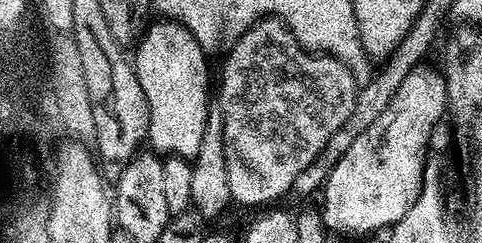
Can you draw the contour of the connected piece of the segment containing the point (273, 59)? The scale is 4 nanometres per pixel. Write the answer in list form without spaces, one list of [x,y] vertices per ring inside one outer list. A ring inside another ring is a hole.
[[[276,18],[257,20],[242,36],[238,36],[236,40],[232,41],[230,48],[233,49],[226,54],[225,65],[221,68],[221,93],[218,96],[216,93],[215,96],[216,103],[223,114],[223,142],[225,143],[225,157],[227,158],[229,195],[234,201],[238,200],[241,204],[265,204],[261,206],[269,206],[272,205],[269,204],[272,200],[277,200],[280,196],[284,197],[293,189],[295,178],[299,178],[299,174],[303,174],[303,170],[307,170],[307,166],[311,166],[315,162],[315,158],[321,153],[323,146],[327,146],[331,134],[335,134],[335,130],[339,130],[339,126],[343,126],[343,122],[347,122],[347,114],[351,114],[351,110],[355,106],[359,85],[346,64],[339,62],[334,56],[314,54],[306,50],[294,38],[288,24],[284,24],[282,20]]]

